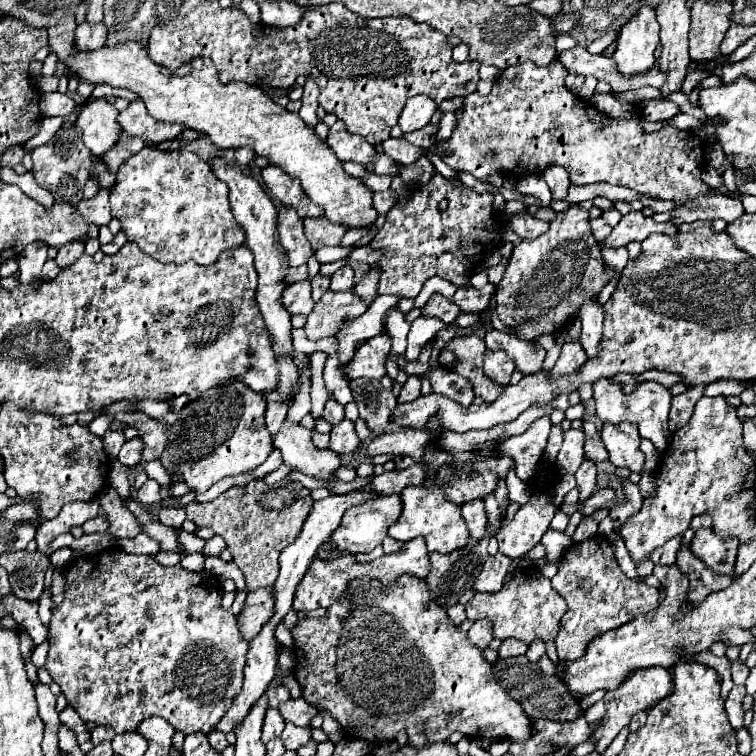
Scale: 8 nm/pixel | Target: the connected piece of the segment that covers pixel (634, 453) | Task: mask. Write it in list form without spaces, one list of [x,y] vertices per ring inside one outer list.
[[[604,423],[600,435],[610,453],[610,463],[616,467],[626,467],[632,473],[644,473],[646,457],[640,451],[640,435],[634,423]]]

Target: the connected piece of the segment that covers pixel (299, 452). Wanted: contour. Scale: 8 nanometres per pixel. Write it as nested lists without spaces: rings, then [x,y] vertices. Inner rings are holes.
[[[286,421],[272,441],[274,447],[280,449],[284,465],[328,483],[336,481],[334,473],[338,467],[342,467],[342,459],[330,449],[316,451],[310,441],[310,429],[300,427],[300,423]]]

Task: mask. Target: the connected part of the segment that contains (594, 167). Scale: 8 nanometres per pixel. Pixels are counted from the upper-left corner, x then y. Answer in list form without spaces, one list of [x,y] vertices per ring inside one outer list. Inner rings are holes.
[[[552,61],[546,67],[536,67],[534,63],[522,63],[504,69],[500,77],[494,81],[490,95],[480,97],[478,93],[472,93],[464,97],[462,107],[454,113],[458,123],[452,131],[452,137],[444,141],[436,141],[438,155],[456,173],[470,173],[478,181],[486,181],[492,169],[500,175],[522,177],[522,175],[540,175],[548,167],[558,165],[570,173],[570,181],[574,185],[590,185],[604,181],[610,185],[624,185],[636,189],[638,193],[646,193],[652,197],[678,203],[678,207],[670,211],[670,223],[674,223],[676,227],[698,219],[704,221],[722,219],[726,223],[732,223],[734,219],[744,215],[744,207],[736,195],[714,193],[708,185],[702,183],[700,173],[702,173],[706,149],[702,147],[700,139],[694,133],[680,131],[674,127],[664,129],[660,133],[644,133],[640,117],[632,121],[612,119],[600,113],[596,107],[590,107],[588,103],[580,101],[578,95],[566,89],[564,85],[566,77],[568,71],[560,61]]]

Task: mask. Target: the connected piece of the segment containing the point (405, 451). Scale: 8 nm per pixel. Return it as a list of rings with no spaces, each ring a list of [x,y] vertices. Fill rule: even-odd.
[[[396,431],[396,433],[386,433],[378,435],[372,441],[364,445],[364,453],[374,457],[380,453],[394,453],[394,455],[408,455],[414,461],[418,461],[424,455],[426,443],[430,443],[430,437],[426,431]]]

